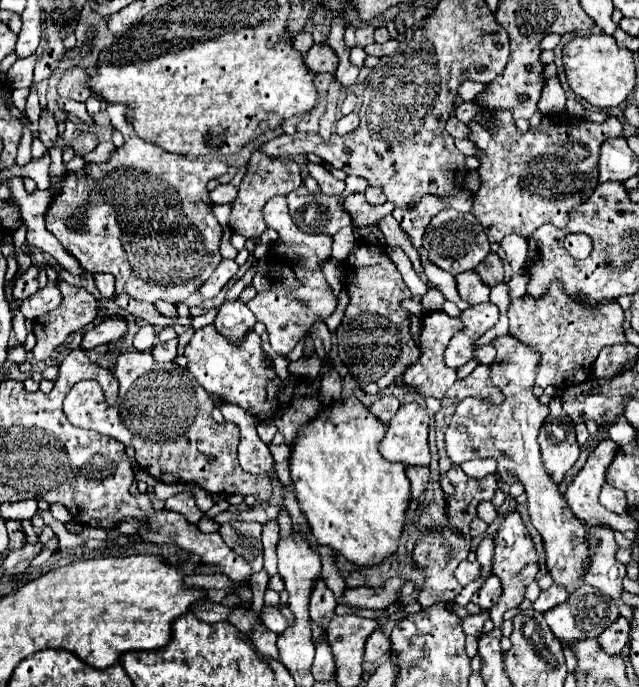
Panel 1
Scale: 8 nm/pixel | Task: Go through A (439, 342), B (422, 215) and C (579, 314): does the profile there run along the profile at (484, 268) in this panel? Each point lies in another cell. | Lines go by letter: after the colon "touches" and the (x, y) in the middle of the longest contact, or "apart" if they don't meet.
A: apart
B: apart
C: apart

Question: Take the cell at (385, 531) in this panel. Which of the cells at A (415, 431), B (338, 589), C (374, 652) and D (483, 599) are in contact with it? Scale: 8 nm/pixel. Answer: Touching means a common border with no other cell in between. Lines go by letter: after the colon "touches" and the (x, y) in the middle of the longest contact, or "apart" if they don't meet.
A: touches (382, 455)
B: touches (327, 546)
C: apart
D: apart

